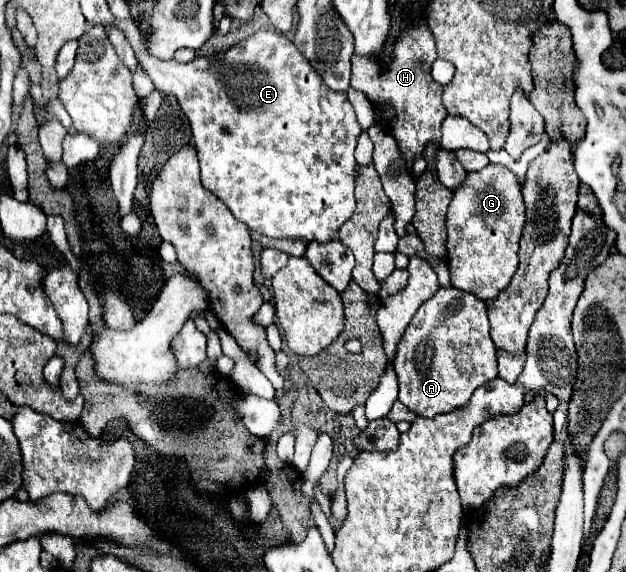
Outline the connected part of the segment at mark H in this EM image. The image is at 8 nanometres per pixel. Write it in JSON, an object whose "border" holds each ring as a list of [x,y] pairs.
{"border":[[[419,18],[417,22],[409,24],[397,38],[393,46],[391,60],[385,64],[381,60],[359,56],[355,54],[351,58],[353,72],[351,72],[351,88],[359,90],[367,96],[367,100],[373,106],[389,106],[395,110],[395,118],[389,120],[387,126],[381,126],[387,130],[399,150],[405,158],[407,172],[413,174],[413,160],[415,156],[423,154],[427,144],[439,144],[441,142],[441,122],[445,120],[447,112],[441,102],[443,86],[437,84],[431,76],[431,64],[437,60],[435,40],[433,34],[425,22],[425,18]]]}

